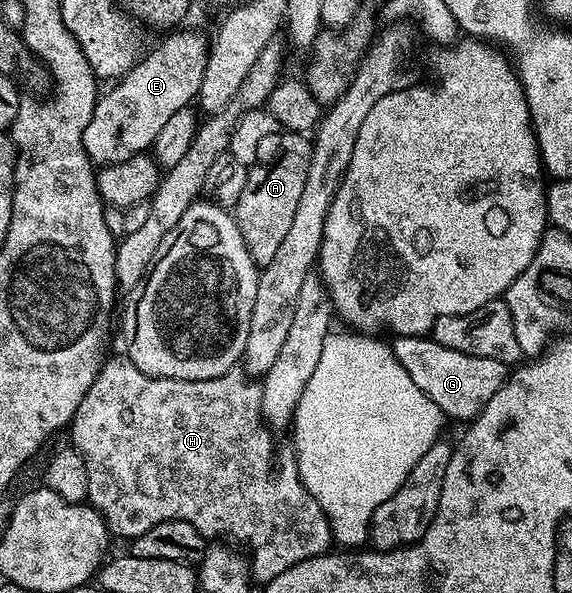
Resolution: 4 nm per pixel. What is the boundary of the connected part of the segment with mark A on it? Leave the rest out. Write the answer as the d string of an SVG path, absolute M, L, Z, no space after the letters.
M299 132L280 133L277 140L277 157L270 164L257 164L249 168L247 174L247 186L243 186L243 194L239 194L239 202L235 209L235 219L239 234L243 236L243 242L251 258L259 266L271 262L275 258L275 250L279 250L291 221L295 218L295 209L299 207L299 198L303 195L303 185L307 182L307 170L311 166L311 154L313 145L308 135Z

